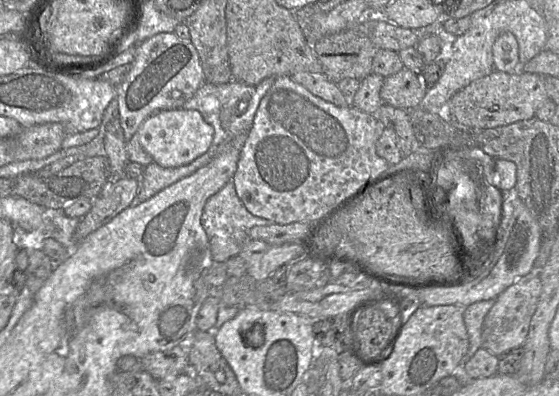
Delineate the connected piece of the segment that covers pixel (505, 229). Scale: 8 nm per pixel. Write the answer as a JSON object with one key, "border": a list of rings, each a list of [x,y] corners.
{"border":[[[503,194],[509,205],[505,205],[500,212],[498,242],[494,249],[494,260],[489,272],[459,286],[419,290],[421,306],[469,306],[475,302],[497,298],[516,280],[535,269],[542,240],[541,227],[517,194]]]}

